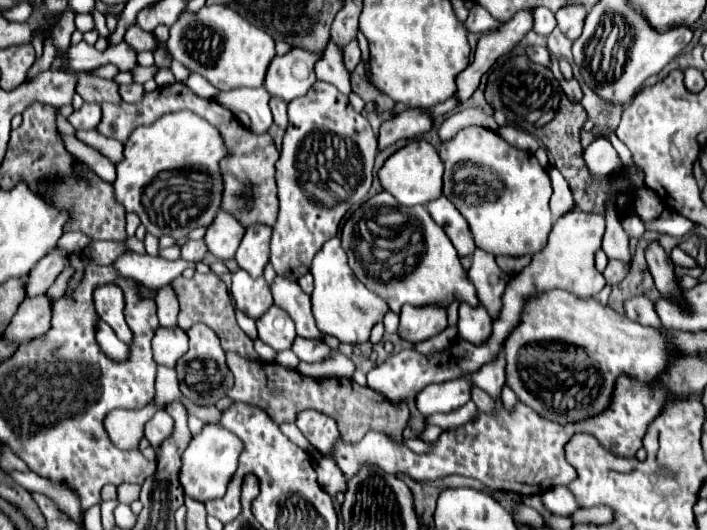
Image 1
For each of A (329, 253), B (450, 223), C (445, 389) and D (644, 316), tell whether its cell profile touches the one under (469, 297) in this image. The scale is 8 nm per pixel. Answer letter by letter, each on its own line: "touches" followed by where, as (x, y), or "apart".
A: touches (373, 291)
B: touches (445, 233)
C: apart
D: apart

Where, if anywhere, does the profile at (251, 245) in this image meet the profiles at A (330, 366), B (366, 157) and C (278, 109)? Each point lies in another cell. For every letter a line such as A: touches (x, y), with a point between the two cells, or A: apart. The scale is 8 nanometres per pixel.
A: apart
B: touches (270, 243)
C: apart

